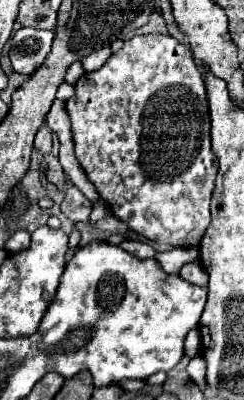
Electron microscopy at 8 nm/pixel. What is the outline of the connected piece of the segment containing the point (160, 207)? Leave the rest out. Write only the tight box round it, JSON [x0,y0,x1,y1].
[67,35,217,247]

